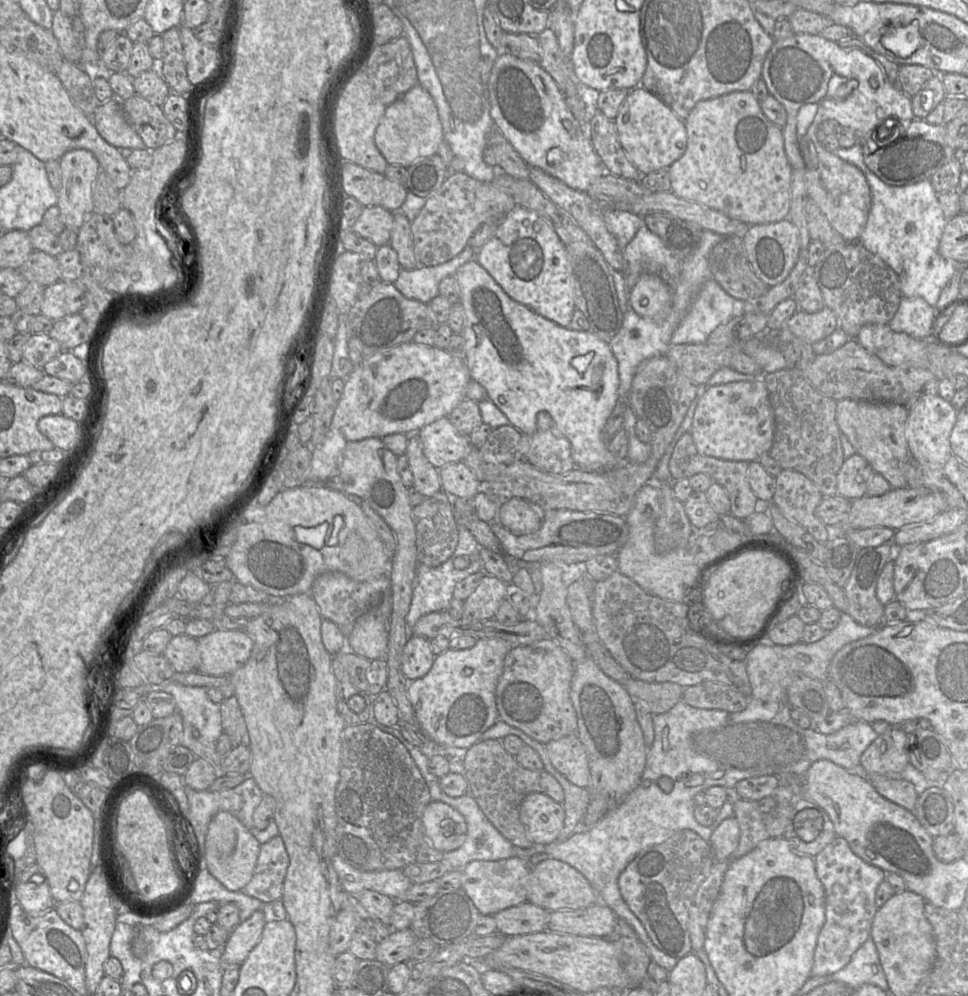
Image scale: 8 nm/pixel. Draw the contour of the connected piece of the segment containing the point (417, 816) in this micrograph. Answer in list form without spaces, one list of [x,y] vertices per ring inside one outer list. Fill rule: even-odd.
[[[370,722],[358,725],[346,725],[341,734],[341,763],[340,778],[335,792],[335,811],[337,825],[335,829],[335,841],[337,854],[349,865],[364,872],[374,872],[381,870],[403,869],[405,866],[414,863],[436,863],[443,860],[443,852],[435,849],[428,841],[422,822],[422,817],[426,806],[431,802],[429,788],[416,766],[414,760],[406,747],[393,735],[381,730]]]

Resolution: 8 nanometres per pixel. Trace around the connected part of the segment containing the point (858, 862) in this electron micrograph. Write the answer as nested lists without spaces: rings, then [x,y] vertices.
[[[836,837],[814,857],[816,874],[825,890],[825,923],[814,952],[811,976],[828,976],[844,968],[856,951],[871,937],[878,908],[876,891],[887,873],[857,856],[848,842]]]

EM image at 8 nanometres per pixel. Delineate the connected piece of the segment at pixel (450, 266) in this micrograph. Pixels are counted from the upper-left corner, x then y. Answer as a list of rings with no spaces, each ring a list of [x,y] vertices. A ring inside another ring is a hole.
[[[469,244],[453,259],[436,265],[418,265],[413,269],[401,269],[394,282],[397,290],[406,298],[429,303],[439,295],[438,286],[442,279],[452,276],[465,263],[474,259],[476,250]]]

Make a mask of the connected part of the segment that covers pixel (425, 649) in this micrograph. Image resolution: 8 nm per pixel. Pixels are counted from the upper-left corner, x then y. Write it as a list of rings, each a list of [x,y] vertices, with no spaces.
[[[410,635],[402,655],[402,671],[404,676],[408,681],[422,678],[430,671],[435,657],[428,639]]]

